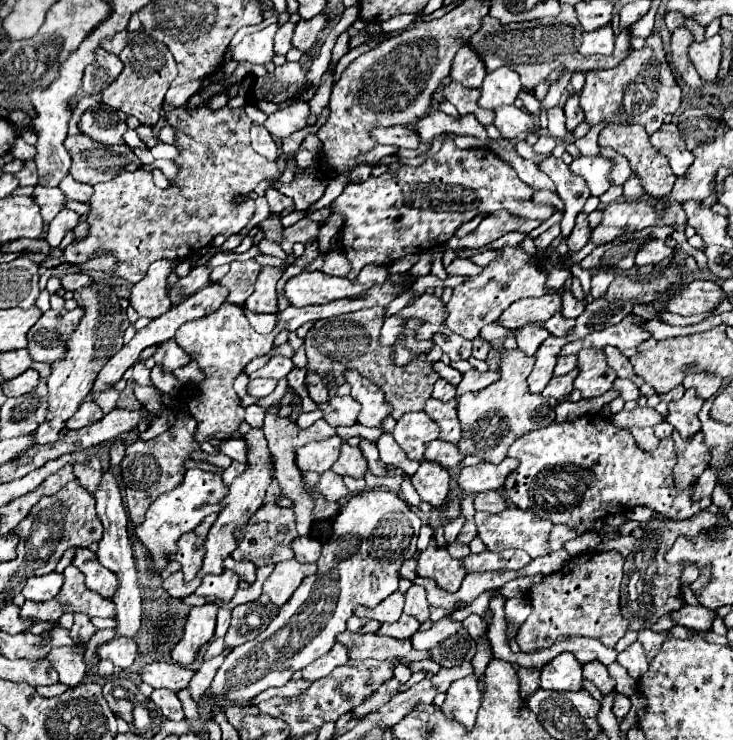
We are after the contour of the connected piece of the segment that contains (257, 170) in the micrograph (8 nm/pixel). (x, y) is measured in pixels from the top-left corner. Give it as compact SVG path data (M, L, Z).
M183 106L167 114L171 126L175 132L175 146L181 150L179 158L175 158L175 164L179 166L179 174L171 182L167 190L161 190L155 186L152 173L142 169L134 172L123 171L113 180L105 184L95 184L95 194L91 196L91 212L87 216L89 220L89 234L81 240L73 240L65 250L63 258L69 264L81 266L89 256L97 252L109 252L117 258L115 276L121 276L129 280L131 284L139 282L145 274L149 264L155 260L169 260L171 264L179 264L183 260L189 260L193 254L201 252L217 234L233 236L239 234L247 222L251 220L255 212L255 202L252 199L237 203L236 198L245 196L255 190L255 186L265 178L277 178L281 172L275 162L269 162L261 154L257 154L251 148L249 140L249 128L251 120L241 108L221 108L221 110L209 110L205 106L187 112Z

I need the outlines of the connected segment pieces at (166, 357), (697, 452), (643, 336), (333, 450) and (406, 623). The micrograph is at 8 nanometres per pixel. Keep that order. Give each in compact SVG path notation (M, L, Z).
M169 340L169 342L161 344L161 346L157 348L157 352L153 354L153 360L163 368L163 372L169 372L169 374L171 374L173 370L183 368L185 364L191 362L189 354L187 354L181 346L177 346L175 340Z
M675 432L675 448L677 448L677 464L673 470L673 478L675 478L677 490L683 492L707 468L707 464L709 464L707 450L709 448L703 444L701 432L697 432L697 436L693 436L689 442L679 438L679 434Z
M625 318L615 326L609 326L607 330L601 332L591 332L581 340L569 342L565 344L565 348L561 348L559 356L569 356L569 354L577 354L583 348L605 348L605 346L617 346L619 350L625 348L633 348L637 344L641 344L643 340L647 340L649 334L641 328L641 320L639 318Z
M331 436L327 440L319 440L319 442L309 442L301 448L297 448L295 458L297 458L297 466L303 472L325 472L333 466L333 462L339 458L341 452L341 444L345 440L341 436Z
M403 614L393 624L381 624L377 634L385 634L385 636L391 636L391 638L411 638L419 630L419 626L421 624L419 624L417 618L413 618L409 614Z

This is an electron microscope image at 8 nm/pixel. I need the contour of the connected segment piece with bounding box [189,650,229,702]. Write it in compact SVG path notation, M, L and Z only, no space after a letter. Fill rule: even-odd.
M229 650L223 652L223 654L219 654L217 658L213 658L213 660L209 660L209 662L203 662L203 666L195 672L195 676L193 676L191 682L189 682L189 694L191 694L191 698L193 698L195 702L199 702L199 700L203 698L205 690L209 688L213 676L215 676L215 672L217 672L217 668L221 666L221 662L225 660L227 654L229 654Z

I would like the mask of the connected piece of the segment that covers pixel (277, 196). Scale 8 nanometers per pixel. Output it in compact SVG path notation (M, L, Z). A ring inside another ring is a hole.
M269 188L269 190L265 192L265 198L267 198L269 206L271 206L271 214L281 214L283 210L287 210L287 208L293 206L293 198L281 194L281 192L275 190L275 188Z

